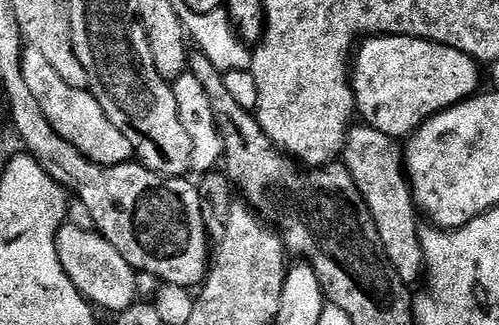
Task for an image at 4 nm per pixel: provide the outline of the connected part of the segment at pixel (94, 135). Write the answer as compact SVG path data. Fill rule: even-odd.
M27 47L23 51L22 69L24 70L24 82L28 82L36 102L40 102L40 110L44 110L44 118L52 122L60 138L76 146L76 150L83 152L89 160L103 166L125 164L134 156L134 148L128 142L128 138L124 138L124 134L120 134L120 130L112 126L108 114L104 114L93 91L68 86L68 82L64 82L64 78L60 78L55 68L44 59L44 54L40 54L40 50L35 48Z

